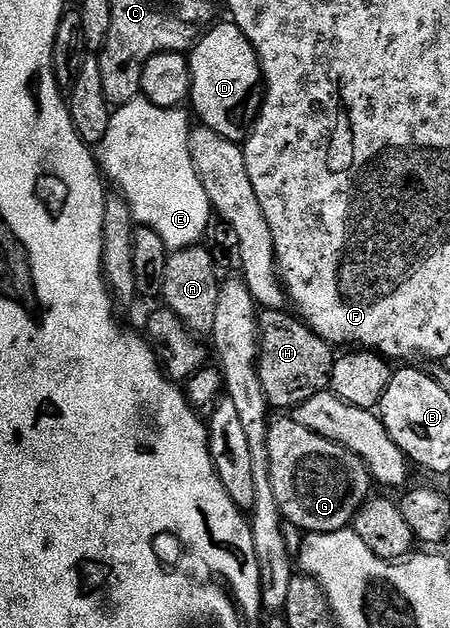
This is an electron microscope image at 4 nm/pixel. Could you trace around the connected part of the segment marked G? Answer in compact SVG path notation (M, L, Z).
M291 417L274 418L270 422L266 445L270 457L271 485L285 523L295 525L303 533L322 535L343 531L368 504L371 498L369 490L375 487L375 480L369 466L358 455L351 453L349 447L340 447L335 441L327 441L327 437L319 437L310 427L299 425Z

